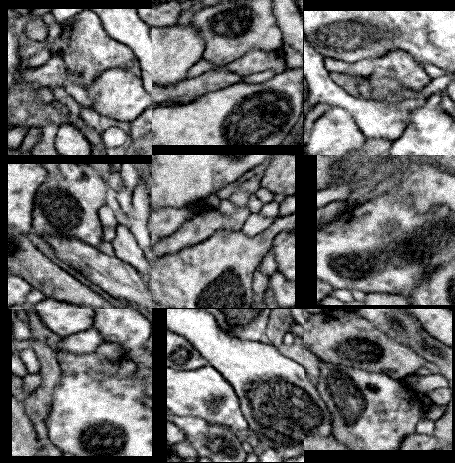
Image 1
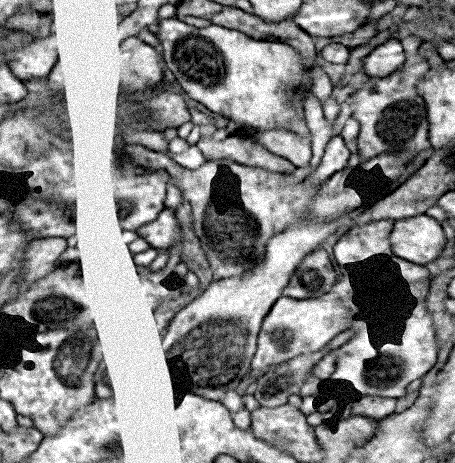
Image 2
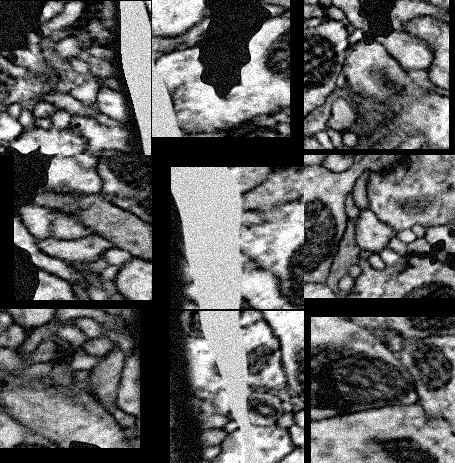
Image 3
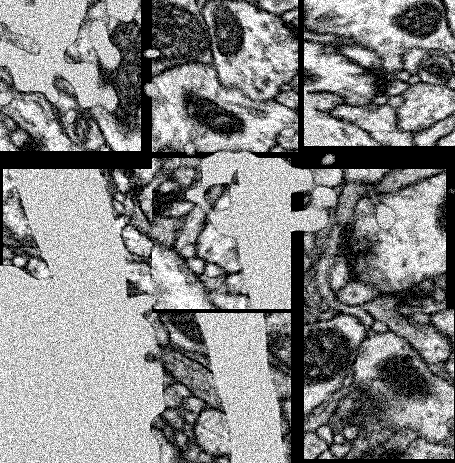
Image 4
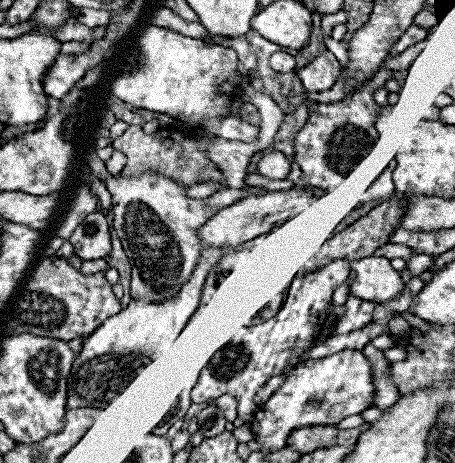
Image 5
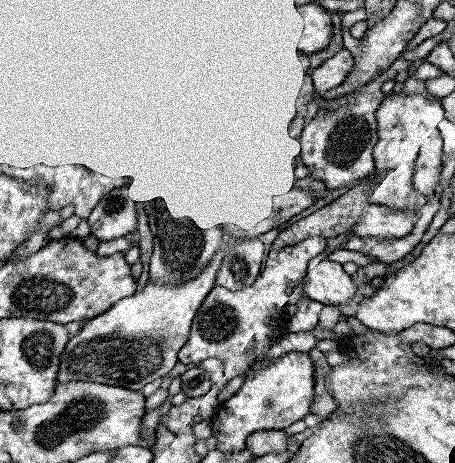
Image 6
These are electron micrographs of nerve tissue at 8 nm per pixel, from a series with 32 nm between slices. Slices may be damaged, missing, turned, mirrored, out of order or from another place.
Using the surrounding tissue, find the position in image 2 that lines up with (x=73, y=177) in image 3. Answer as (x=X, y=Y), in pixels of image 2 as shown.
(x=451, y=131)

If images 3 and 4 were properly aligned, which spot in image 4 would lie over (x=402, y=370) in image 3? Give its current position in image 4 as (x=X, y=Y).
(x=201, y=24)

